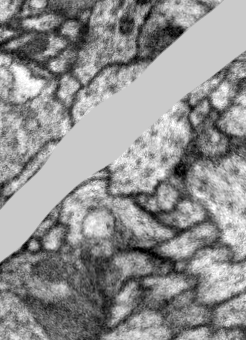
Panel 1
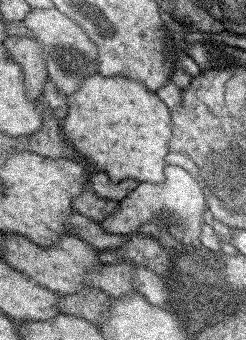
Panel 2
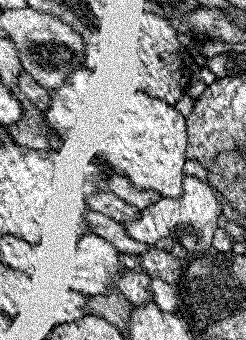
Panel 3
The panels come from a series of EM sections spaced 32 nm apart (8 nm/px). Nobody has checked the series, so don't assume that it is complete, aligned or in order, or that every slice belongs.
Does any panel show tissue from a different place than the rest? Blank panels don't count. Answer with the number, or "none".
none

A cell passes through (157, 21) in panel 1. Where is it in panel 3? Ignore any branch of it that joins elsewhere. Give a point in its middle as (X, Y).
(49, 51)

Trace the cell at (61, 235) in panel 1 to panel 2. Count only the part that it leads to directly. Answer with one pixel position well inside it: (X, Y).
(209, 240)

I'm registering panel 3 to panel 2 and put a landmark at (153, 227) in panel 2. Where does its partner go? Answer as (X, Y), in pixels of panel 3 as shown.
(167, 242)

